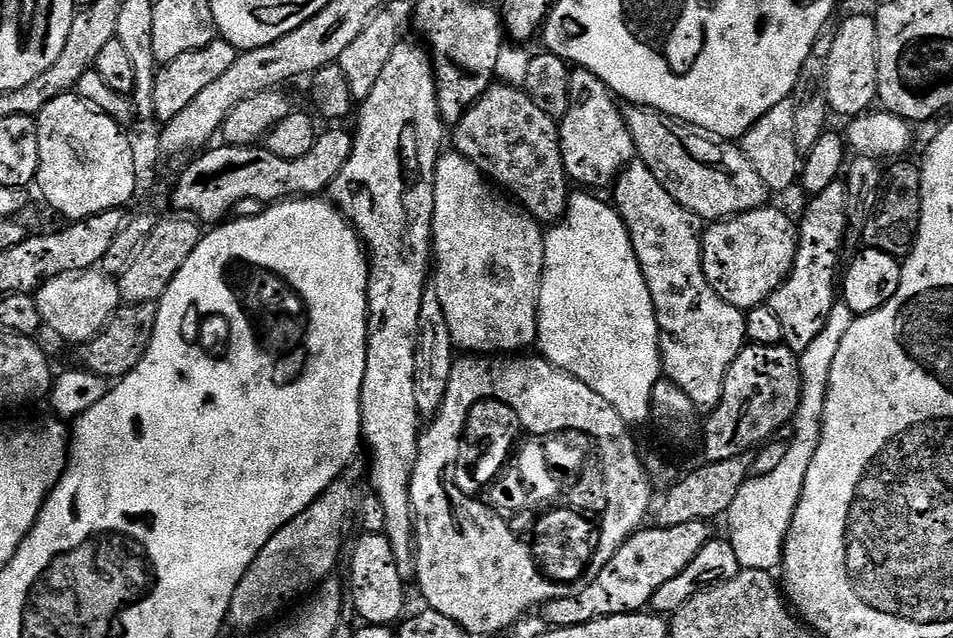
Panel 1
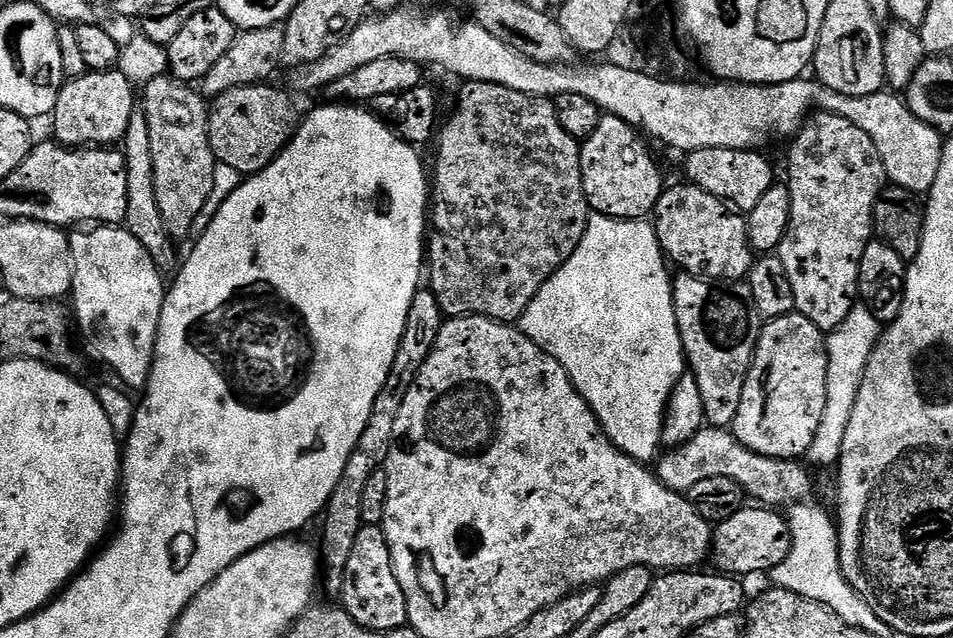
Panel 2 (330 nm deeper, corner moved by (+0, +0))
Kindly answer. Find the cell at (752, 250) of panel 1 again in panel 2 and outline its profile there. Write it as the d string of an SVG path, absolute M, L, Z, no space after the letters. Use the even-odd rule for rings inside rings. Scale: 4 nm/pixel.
M692 184L665 187L656 204L654 227L665 257L687 275L709 282L740 282L752 268L754 253L748 241L747 219L714 194Z

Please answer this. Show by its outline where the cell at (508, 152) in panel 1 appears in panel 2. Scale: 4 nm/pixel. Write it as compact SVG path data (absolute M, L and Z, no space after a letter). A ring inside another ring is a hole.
M470 80L459 85L460 97L456 100L456 109L452 112L452 117L439 129L438 143L436 148L436 180L434 176L434 183L430 188L430 235L426 240L426 272L432 275L432 284L430 284L430 291L434 294L434 298L438 298L438 306L443 310L445 317L451 318L453 316L485 316L491 320L498 320L502 324L512 324L519 321L521 314L526 310L526 306L530 306L530 302L538 294L538 290L542 290L544 283L549 280L559 268L570 258L570 254L574 254L574 250L578 250L578 242L582 242L582 238L586 234L586 226L588 225L588 217L590 209L588 206L588 199L584 193L582 186L582 162L580 161L580 146L581 141L570 138L570 134L566 134L566 130L562 130L562 122L558 122L558 114L556 113L555 103L546 96L531 96L530 94L522 94L522 90L510 90L510 86L498 86L494 82L478 82L477 80Z

